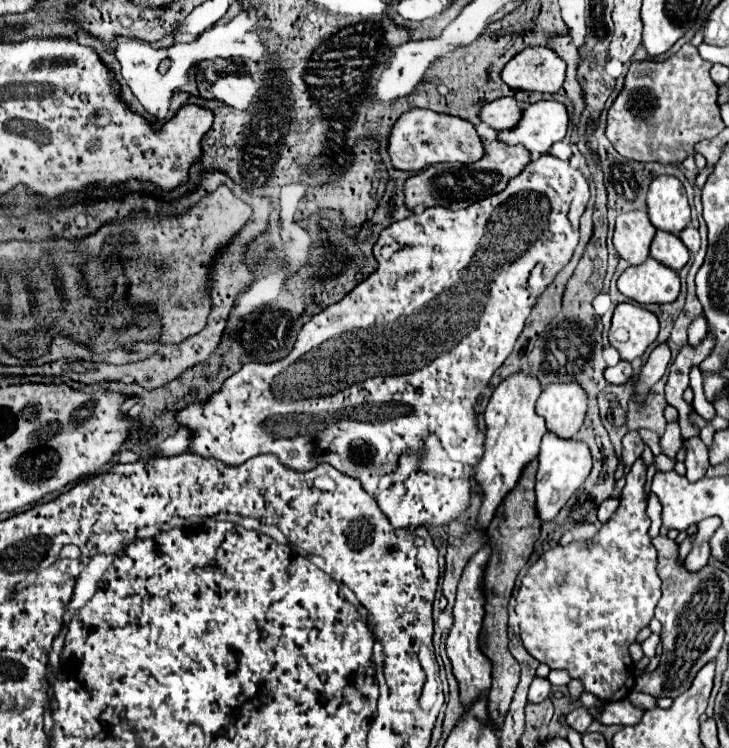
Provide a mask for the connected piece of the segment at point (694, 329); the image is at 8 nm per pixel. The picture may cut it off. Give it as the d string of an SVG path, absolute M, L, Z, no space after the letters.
M699 316L691 326L689 326L689 344L695 348L699 346L707 336L707 322L703 316Z

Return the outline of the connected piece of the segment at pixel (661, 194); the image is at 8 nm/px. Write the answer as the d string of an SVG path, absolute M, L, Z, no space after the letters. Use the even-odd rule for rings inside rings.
M675 176L655 178L647 194L647 212L655 228L679 234L689 224L691 212L683 184Z

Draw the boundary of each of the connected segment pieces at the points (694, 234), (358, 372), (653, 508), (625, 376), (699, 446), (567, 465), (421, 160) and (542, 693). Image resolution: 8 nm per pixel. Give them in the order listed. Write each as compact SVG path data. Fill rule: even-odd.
M687 226L687 228L679 234L679 238L681 238L683 244L689 248L689 252L697 252L697 250L699 250L699 232L697 232L697 228Z
M543 154L543 156L539 156L539 160L529 162L519 172L519 176L511 178L507 182L505 190L501 190L489 198L483 198L483 200L471 204L469 208L453 212L453 210L435 206L435 208L423 210L421 214L407 216L405 220L399 220L399 222L387 226L379 234L379 238L373 246L373 256L377 260L375 272L369 274L361 284L357 284L353 288L353 292L347 294L343 300L339 300L339 302L327 306L325 310L321 310L319 314L311 316L311 320L301 326L301 330L297 334L297 342L295 342L293 350L289 352L289 356L279 358L269 364L259 364L259 362L245 364L239 372L235 372L233 376L229 376L223 382L219 392L211 394L205 402L187 404L183 410L179 410L175 414L175 422L181 428L187 428L191 432L189 452L203 456L203 458L221 460L227 466L239 466L257 454L275 454L283 466L293 468L295 472L307 472L307 470L315 468L317 464L327 462L327 464L335 466L339 472L343 472L351 478L357 478L361 482L363 490L377 500L381 512L389 518L393 528L409 530L409 532L415 532L419 526L447 528L469 508L469 502L471 502L470 475L472 475L473 466L483 456L483 436L479 434L479 426L477 426L479 414L475 412L477 398L479 398L483 386L489 384L495 370L505 362L505 358L513 350L519 334L523 332L525 320L531 314L531 308L535 306L537 296L547 288L547 284L553 282L557 272L563 270L573 256L573 250L579 242L579 232L571 226L567 214L569 214L571 202L577 196L589 196L589 184L583 178L583 174L579 170L571 168L569 162L553 158L549 154ZM535 266L541 266L541 278L539 278L539 284L533 286L531 272L535 270ZM353 450L367 452L369 458L355 462ZM458 467L463 467L463 471L459 475Z
M651 494L651 500L647 502L647 516L651 518L649 536L655 538L655 536L659 536L659 528L661 528L661 504L653 494Z
M623 360L617 366L605 370L605 380L611 382L611 384L625 384L625 382L631 380L631 376L633 376L631 364L629 362L623 362Z
M699 436L689 438L687 442L687 458L685 458L685 466L687 466L687 480L697 482L699 478L705 476L707 468L709 468L709 456L707 456L707 448L701 442Z
M547 432L541 442L541 452L537 456L539 470L537 470L537 512L543 522L549 522L555 518L555 514L563 508L563 504L581 488L581 484L587 480L593 468L593 458L589 452L589 446L577 438L561 438L553 432Z
M411 108L403 112L399 120L393 124L387 152L391 156L393 168L419 172L429 164L437 162L463 162L463 164L475 162L479 160L479 156L483 156L483 146L471 122L457 116L433 112L427 108Z
M535 676L531 688L529 688L529 702L541 702L549 696L551 692L551 682L547 678L541 678L541 676Z

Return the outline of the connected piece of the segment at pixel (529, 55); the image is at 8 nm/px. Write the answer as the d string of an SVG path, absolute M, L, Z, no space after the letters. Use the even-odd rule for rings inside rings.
M529 46L505 64L501 78L515 90L555 94L565 80L565 62L551 48Z

